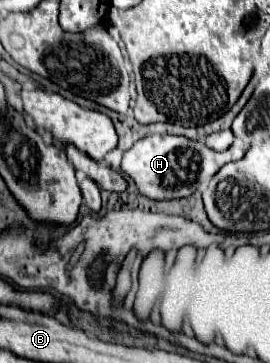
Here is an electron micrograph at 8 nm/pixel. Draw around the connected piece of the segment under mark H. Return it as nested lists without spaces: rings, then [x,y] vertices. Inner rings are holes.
[[[153,134],[137,140],[121,160],[121,172],[137,186],[137,192],[151,200],[179,200],[187,198],[197,190],[197,180],[201,168],[215,166],[215,174],[225,166],[225,162],[241,160],[247,148],[241,142],[235,142],[225,152],[215,152],[201,142],[193,142],[183,136]]]

